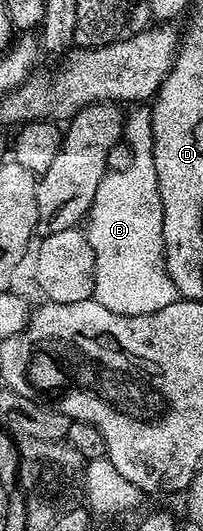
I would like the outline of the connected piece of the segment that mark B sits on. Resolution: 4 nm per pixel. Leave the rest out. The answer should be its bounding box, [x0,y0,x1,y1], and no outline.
[86,102,178,316]

